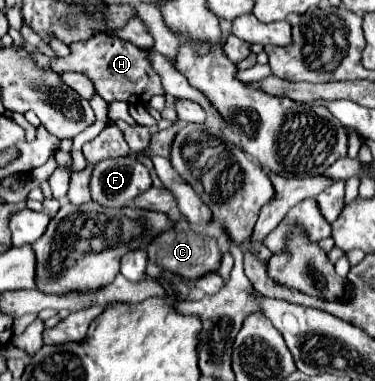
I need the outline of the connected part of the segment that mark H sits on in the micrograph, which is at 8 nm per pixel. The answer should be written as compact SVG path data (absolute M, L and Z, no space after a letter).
M102 33L102 35L96 35L96 39L90 39L84 43L72 43L70 51L72 53L68 57L52 59L50 67L60 73L76 71L76 73L88 75L88 79L92 79L92 83L96 83L96 93L108 103L126 101L132 105L146 105L150 101L150 97L164 93L160 75L150 65L148 51L138 49L130 41L118 39L116 35Z

